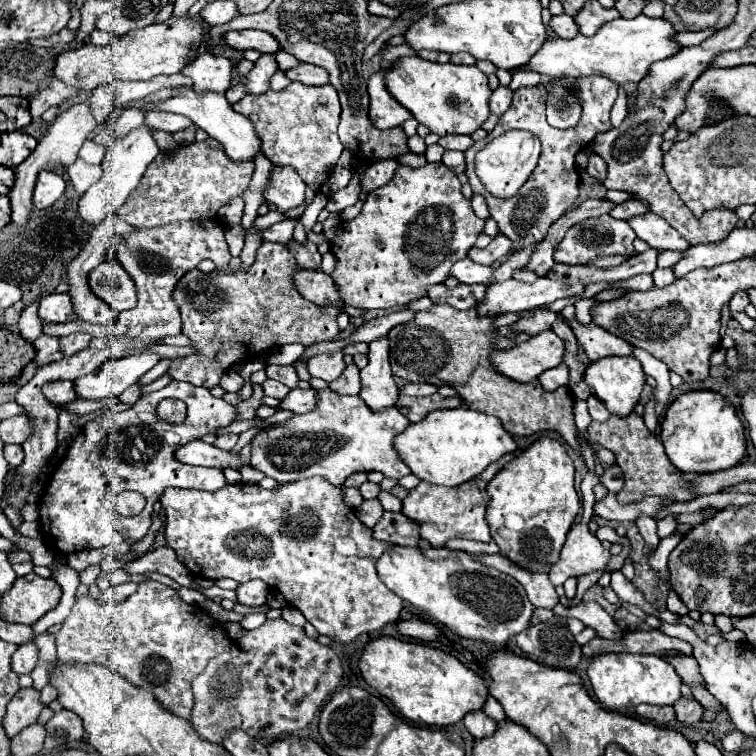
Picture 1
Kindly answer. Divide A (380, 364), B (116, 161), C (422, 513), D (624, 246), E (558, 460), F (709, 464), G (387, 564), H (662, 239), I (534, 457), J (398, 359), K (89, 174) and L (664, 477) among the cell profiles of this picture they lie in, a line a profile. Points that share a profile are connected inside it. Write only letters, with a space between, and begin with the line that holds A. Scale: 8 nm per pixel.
A
B
C
D
E I
F
G
H
J
K
L

